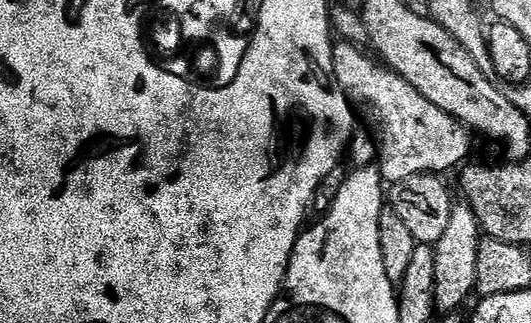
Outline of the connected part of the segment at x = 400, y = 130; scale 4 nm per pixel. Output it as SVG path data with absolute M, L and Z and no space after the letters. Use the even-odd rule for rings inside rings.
M335 43L334 46L334 83L350 101L355 113L370 127L374 140L378 143L377 167L382 173L382 179L387 185L400 182L404 178L412 178L416 174L446 174L449 168L457 169L467 163L466 155L470 152L471 129L462 124L455 116L449 116L440 106L432 106L420 90L416 90L400 74L390 71L385 64L379 62L373 55L367 54L354 44Z

